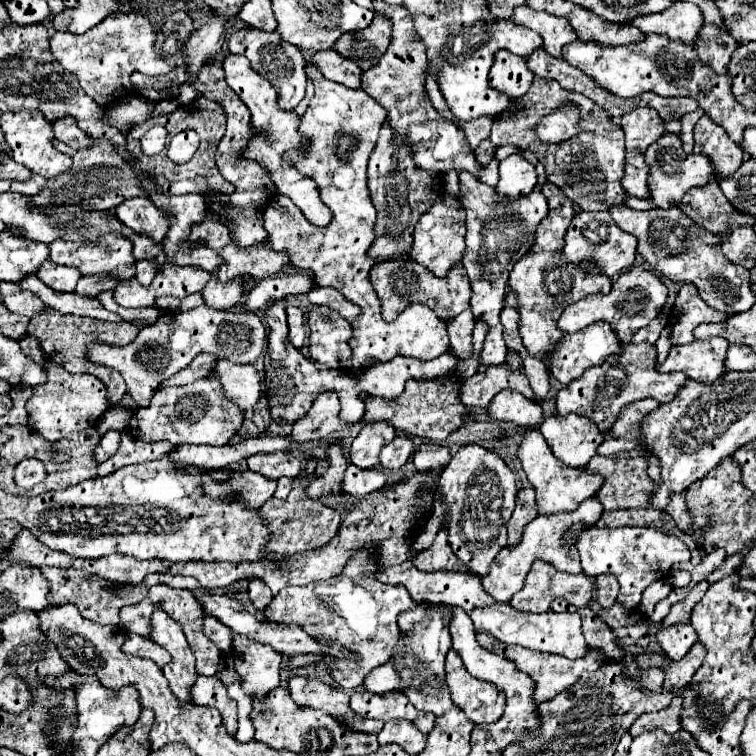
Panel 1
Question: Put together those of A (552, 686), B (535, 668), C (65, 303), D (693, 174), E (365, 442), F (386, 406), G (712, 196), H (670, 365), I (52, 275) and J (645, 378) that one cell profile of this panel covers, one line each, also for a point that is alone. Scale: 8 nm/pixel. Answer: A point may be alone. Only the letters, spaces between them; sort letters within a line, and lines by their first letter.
A B
C
D
E
F
G
H
I
J

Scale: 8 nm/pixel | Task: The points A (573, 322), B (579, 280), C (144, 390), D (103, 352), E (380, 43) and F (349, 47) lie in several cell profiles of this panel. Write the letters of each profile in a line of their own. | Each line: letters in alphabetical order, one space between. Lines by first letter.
A
B
C D
E F

